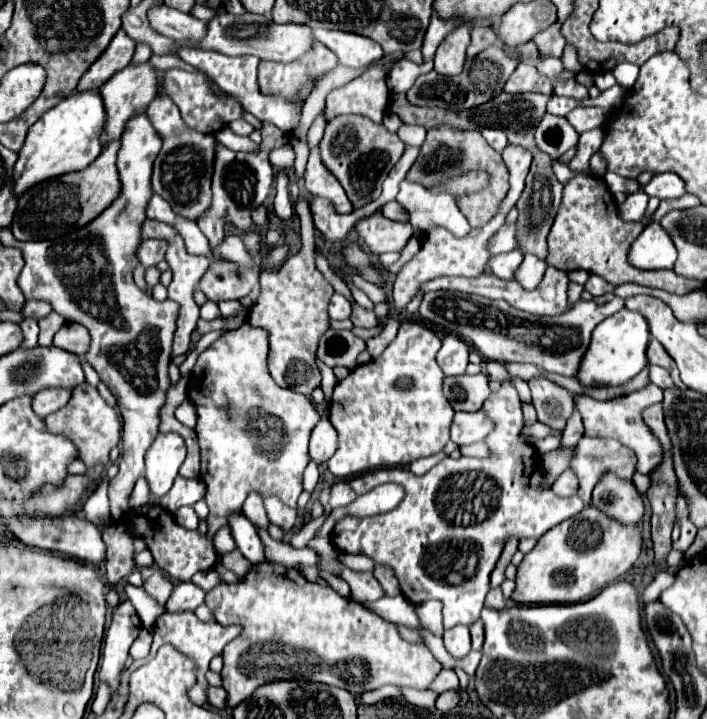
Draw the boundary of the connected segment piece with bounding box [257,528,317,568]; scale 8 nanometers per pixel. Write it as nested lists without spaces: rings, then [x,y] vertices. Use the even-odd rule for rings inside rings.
[[[257,528],[259,538],[265,546],[265,558],[271,562],[279,562],[283,566],[299,566],[299,564],[317,564],[317,554],[311,548],[293,548],[285,540],[273,540],[265,528]]]

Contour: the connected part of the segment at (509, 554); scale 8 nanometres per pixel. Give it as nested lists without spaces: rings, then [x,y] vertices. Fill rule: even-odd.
[[[511,538],[511,542],[507,542],[507,548],[503,548],[503,554],[501,554],[501,558],[499,558],[495,570],[491,572],[492,588],[501,586],[501,582],[505,580],[505,568],[507,568],[507,564],[511,562],[511,558],[513,558],[515,552],[517,552],[517,540]]]

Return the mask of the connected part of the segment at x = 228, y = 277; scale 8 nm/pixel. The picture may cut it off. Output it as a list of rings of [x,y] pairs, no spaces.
[[[249,234],[243,238],[247,251],[253,258],[254,267],[243,268],[231,262],[211,262],[209,270],[199,282],[203,294],[213,300],[239,300],[251,292],[251,288],[259,281],[259,273],[263,266],[263,257],[259,254],[259,236]]]

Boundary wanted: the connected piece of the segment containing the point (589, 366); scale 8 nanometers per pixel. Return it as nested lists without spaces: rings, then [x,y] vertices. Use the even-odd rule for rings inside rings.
[[[623,308],[617,314],[605,318],[593,330],[591,344],[583,356],[577,378],[585,386],[619,386],[647,366],[647,346],[649,346],[647,318],[643,318],[641,312]]]

